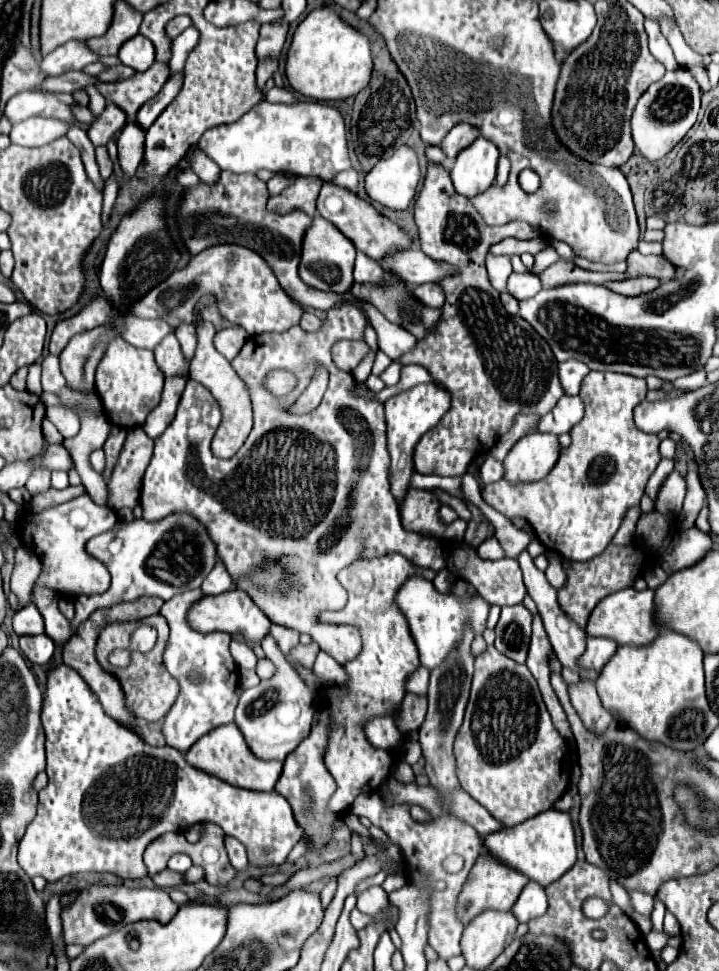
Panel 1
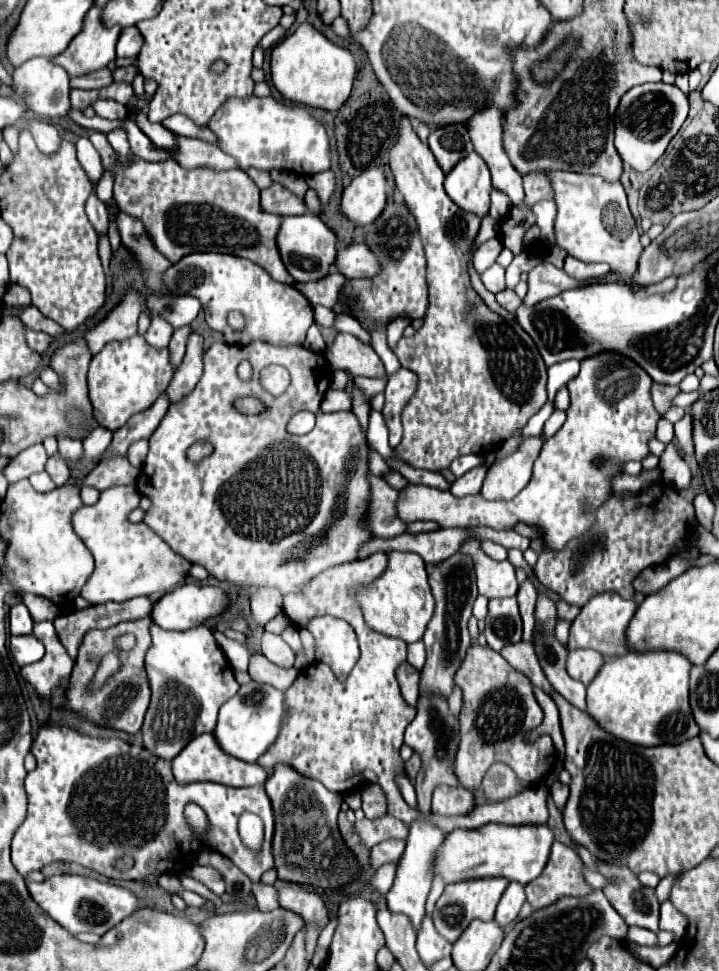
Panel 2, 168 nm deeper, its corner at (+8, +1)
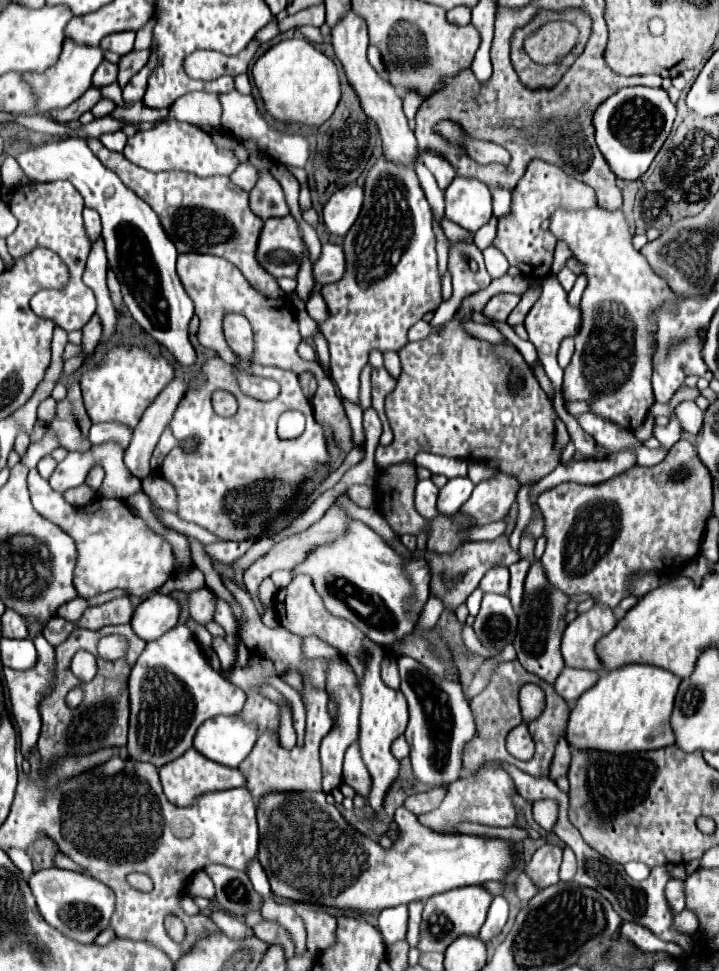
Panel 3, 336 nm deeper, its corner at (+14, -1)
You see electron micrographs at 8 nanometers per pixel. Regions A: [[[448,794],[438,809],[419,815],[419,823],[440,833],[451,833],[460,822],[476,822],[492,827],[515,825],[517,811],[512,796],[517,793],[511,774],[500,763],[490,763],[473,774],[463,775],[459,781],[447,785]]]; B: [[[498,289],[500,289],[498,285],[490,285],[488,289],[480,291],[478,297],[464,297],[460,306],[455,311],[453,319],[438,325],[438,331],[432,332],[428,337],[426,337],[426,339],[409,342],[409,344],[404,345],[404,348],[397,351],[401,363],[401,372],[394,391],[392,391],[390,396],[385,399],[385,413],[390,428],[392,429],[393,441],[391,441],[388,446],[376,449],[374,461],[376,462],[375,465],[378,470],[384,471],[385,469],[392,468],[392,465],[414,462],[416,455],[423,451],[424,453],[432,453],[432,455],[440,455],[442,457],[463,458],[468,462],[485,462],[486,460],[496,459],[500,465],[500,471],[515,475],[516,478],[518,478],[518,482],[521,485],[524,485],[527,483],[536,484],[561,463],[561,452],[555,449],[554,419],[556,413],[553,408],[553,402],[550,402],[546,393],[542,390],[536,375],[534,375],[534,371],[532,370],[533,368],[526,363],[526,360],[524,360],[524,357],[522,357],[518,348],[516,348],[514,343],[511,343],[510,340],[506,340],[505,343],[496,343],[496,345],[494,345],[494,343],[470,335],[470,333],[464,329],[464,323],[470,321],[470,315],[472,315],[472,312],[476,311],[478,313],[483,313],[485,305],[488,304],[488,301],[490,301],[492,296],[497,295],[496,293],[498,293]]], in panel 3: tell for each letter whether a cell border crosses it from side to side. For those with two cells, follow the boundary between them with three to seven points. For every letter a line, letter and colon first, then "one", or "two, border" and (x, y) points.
A: one
B: one

